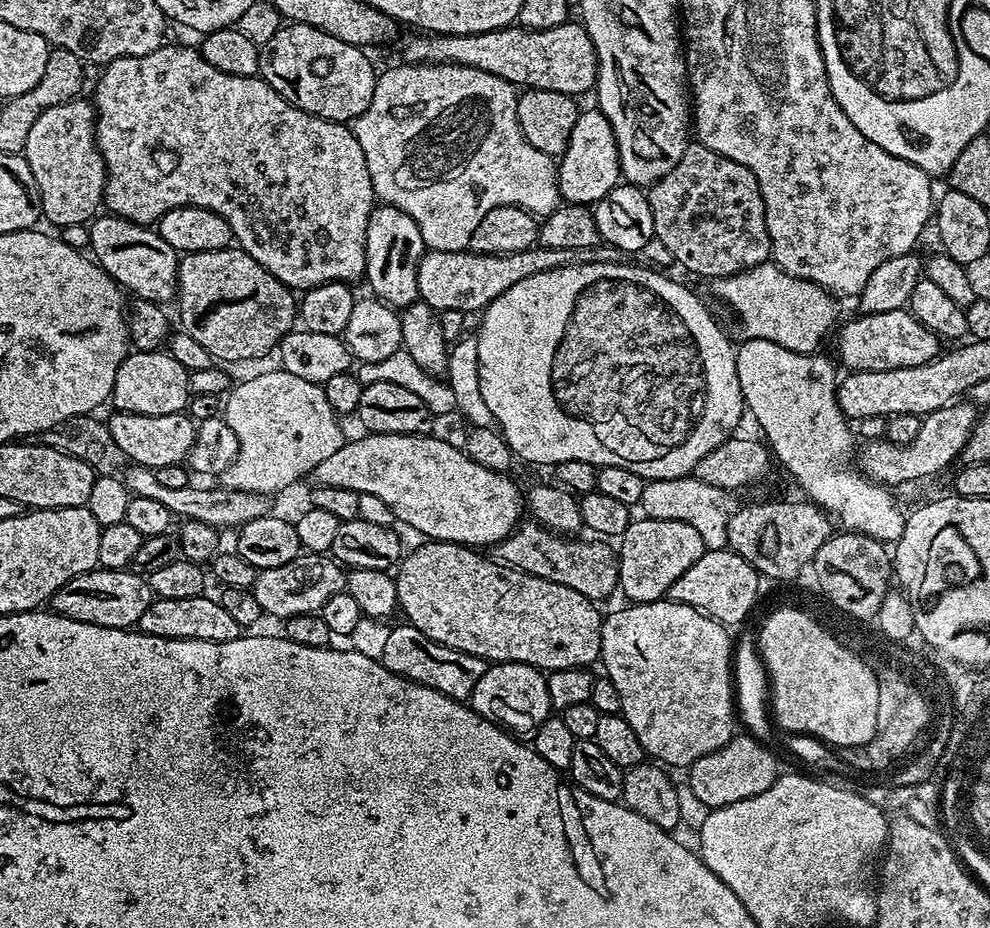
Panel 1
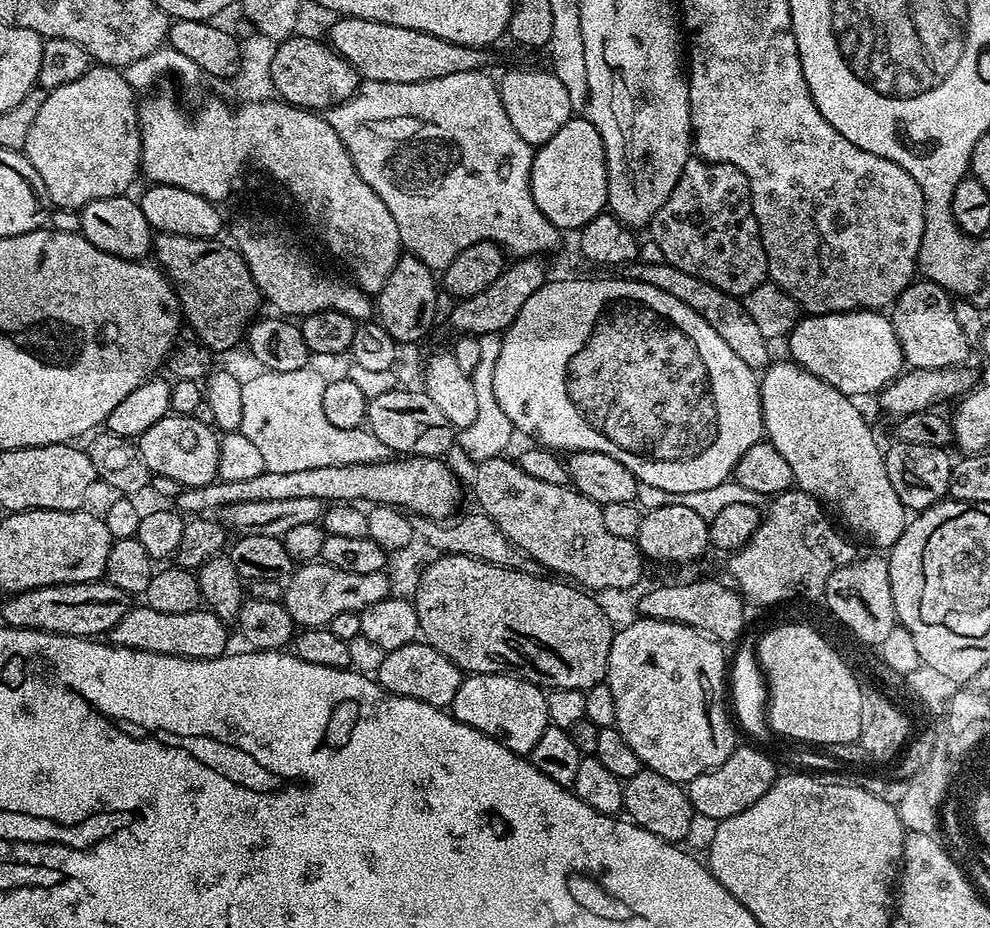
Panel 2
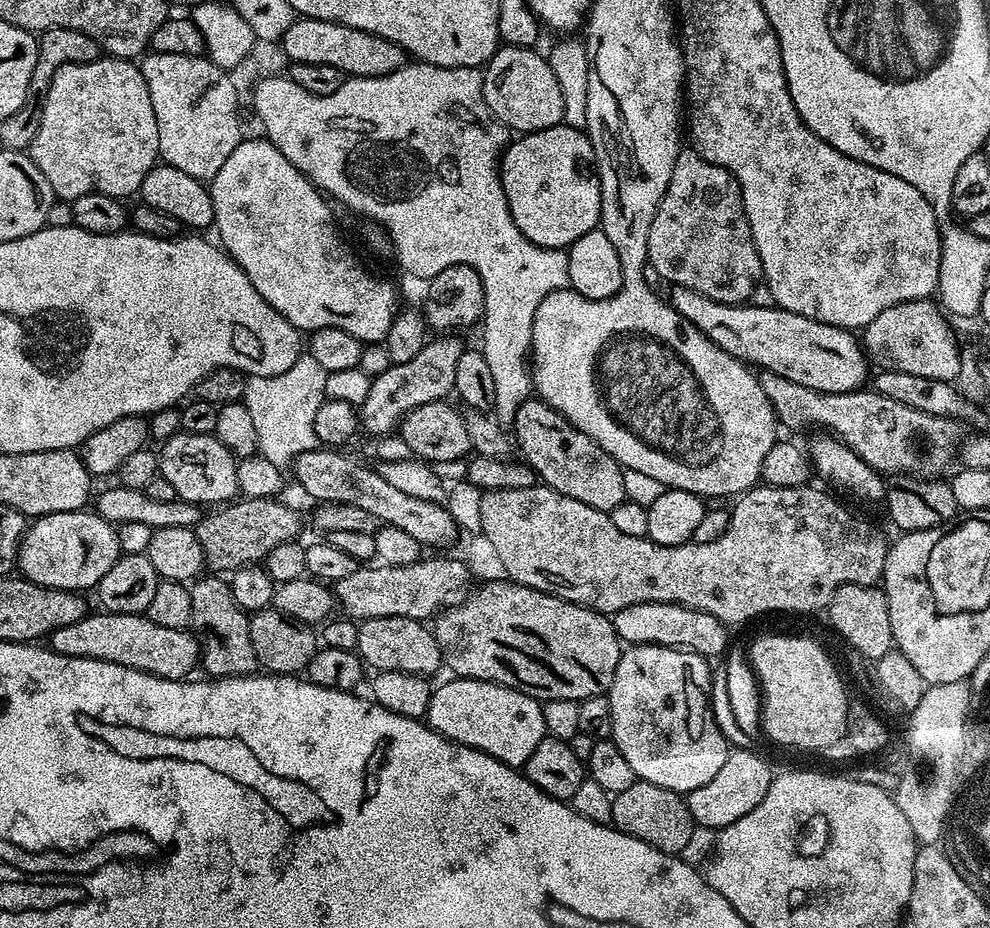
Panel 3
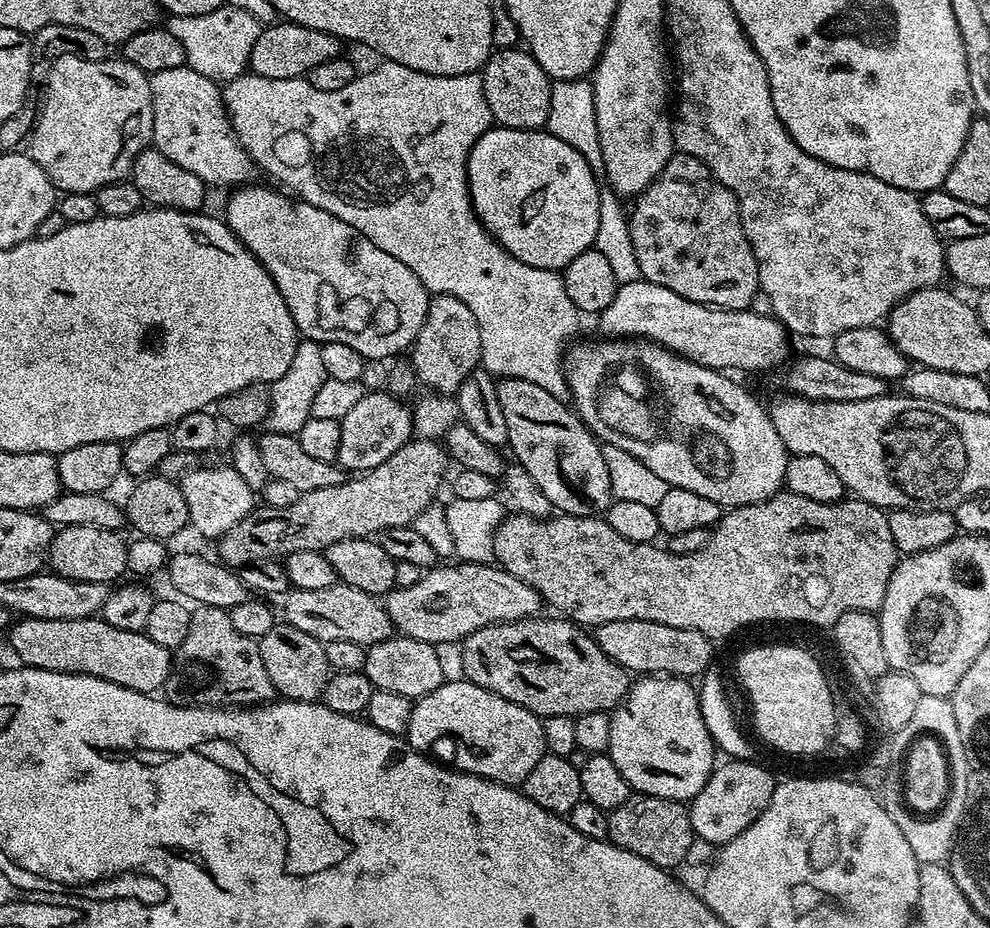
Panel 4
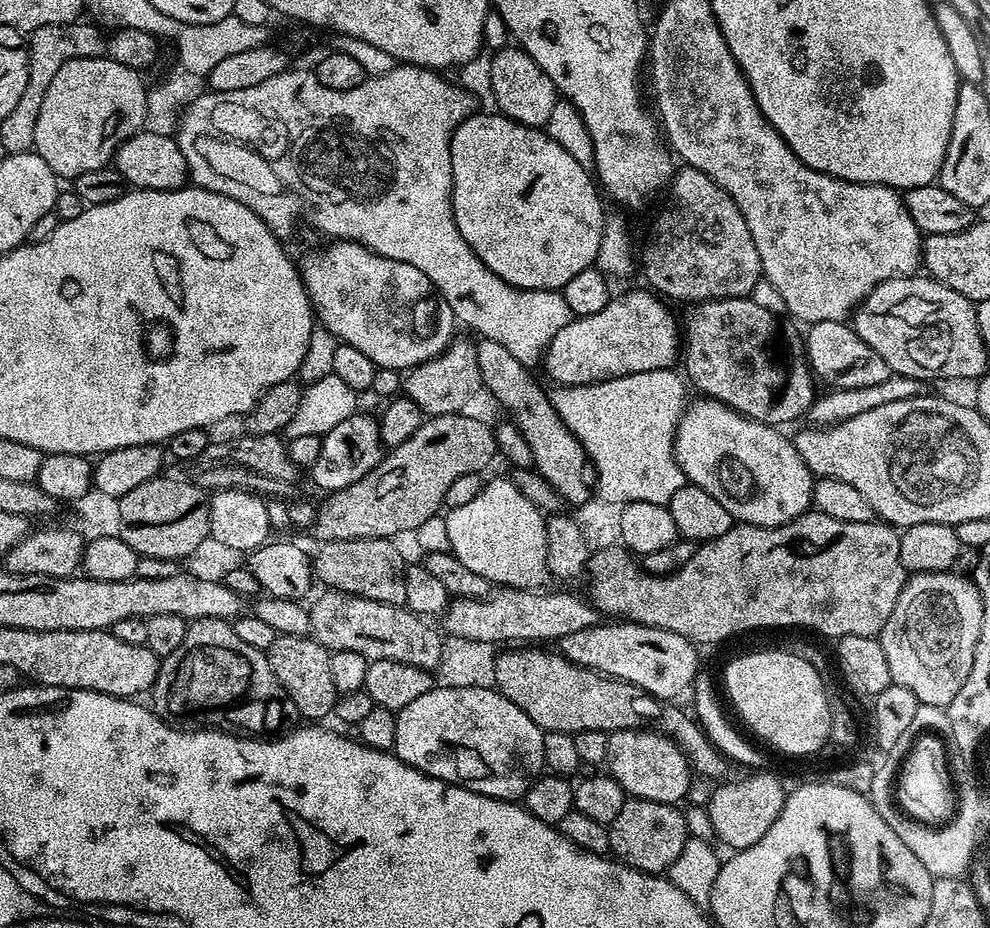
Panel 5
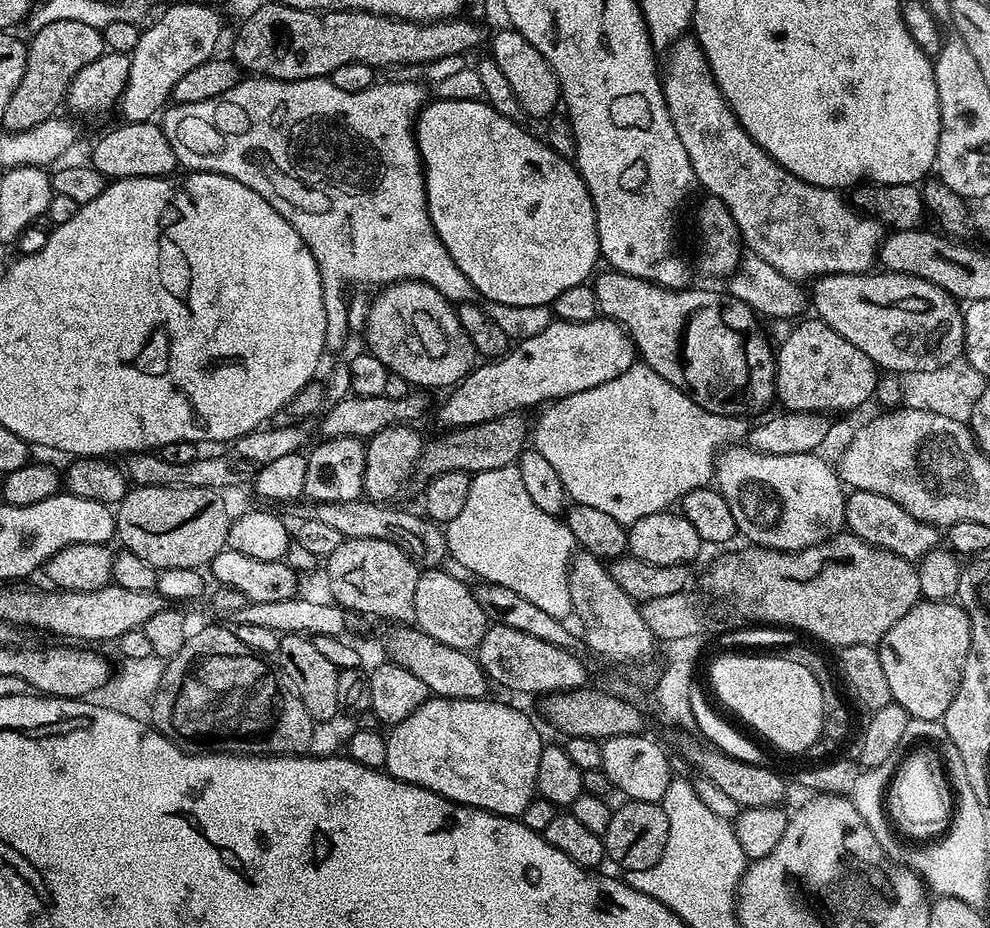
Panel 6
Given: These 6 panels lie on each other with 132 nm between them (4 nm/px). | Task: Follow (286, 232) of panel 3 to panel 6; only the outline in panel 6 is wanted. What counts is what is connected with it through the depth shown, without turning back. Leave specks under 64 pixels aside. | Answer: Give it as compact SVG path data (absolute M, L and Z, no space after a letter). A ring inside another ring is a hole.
M400 280L396 284L389 284L381 287L380 292L376 296L376 301L368 308L368 321L364 324L364 332L368 335L368 344L366 344L367 351L371 352L372 355L378 357L378 359L388 367L389 372L398 374L402 378L406 378L406 382L410 386L418 387L420 390L428 390L424 388L444 388L443 390L451 389L453 386L460 383L478 363L478 353L476 347L470 342L470 338L466 334L466 330L462 326L462 322L456 316L456 308L454 307L453 301L445 298L438 290L434 290L434 286L430 286L426 282L421 280Z

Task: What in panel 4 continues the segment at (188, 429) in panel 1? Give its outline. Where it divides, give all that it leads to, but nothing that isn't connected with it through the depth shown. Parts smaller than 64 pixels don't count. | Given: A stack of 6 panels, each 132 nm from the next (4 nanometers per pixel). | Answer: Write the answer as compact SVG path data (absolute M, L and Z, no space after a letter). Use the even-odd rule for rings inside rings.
M231 466L191 468L183 480L179 481L179 486L186 498L189 525L193 529L196 527L212 542L219 541L220 537L226 534L226 530L238 526L238 522L242 522L242 518L246 518L246 514L250 514L258 504L257 493L246 484L242 474L238 474L238 470L234 470Z

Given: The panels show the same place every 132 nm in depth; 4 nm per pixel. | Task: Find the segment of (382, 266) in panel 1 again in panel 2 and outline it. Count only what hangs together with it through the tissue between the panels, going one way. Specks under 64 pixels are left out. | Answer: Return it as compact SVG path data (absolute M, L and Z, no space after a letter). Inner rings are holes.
M411 254L401 255L400 260L390 270L390 276L386 278L386 284L382 286L380 295L375 297L374 308L378 313L378 323L390 334L390 338L396 340L397 345L416 344L432 328L436 320L436 288L438 292L438 280L434 277L433 269L427 268L416 256Z

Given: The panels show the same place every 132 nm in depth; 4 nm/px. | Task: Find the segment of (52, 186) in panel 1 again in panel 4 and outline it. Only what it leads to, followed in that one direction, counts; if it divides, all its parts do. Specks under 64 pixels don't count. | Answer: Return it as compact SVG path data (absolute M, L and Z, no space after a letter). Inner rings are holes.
M57 56L51 61L30 155L61 193L94 194L110 182L129 179L138 154L153 143L154 110L149 77L149 73L123 58L87 60L85 56Z

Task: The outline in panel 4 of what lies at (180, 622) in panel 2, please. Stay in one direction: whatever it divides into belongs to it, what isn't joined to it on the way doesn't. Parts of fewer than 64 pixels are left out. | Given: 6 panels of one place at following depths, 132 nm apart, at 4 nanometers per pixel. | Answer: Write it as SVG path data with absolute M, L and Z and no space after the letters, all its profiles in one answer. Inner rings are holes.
M20 618L7 633L21 665L55 672L77 672L97 676L130 690L156 694L174 671L174 656L166 646L154 642L144 631L122 630L102 618L81 620L34 620Z

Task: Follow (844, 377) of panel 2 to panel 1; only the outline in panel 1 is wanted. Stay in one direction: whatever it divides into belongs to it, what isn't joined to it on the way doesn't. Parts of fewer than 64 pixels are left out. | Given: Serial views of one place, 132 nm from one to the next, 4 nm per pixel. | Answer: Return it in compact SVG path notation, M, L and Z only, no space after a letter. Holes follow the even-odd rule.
M904 308L898 310L886 310L882 314L856 314L853 320L848 320L844 325L839 325L840 334L836 338L836 352L840 355L839 363L845 364L845 369L853 372L877 372L878 370L898 370L906 366L922 366L930 362L934 357L939 356L942 351L942 341L935 336L918 318L914 318L911 312Z

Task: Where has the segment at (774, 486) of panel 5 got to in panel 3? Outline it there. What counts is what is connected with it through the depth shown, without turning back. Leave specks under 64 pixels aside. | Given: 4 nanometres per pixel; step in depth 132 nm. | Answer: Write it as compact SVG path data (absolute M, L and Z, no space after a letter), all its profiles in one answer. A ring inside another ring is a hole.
M629 279L627 284L619 288L610 298L591 300L582 294L572 291L571 287L560 288L557 292L551 292L538 306L534 314L534 330L532 331L532 351L530 353L530 371L532 374L532 386L535 395L545 400L555 412L560 412L569 420L575 428L582 430L606 454L610 454L620 463L620 467L638 474L647 474L658 482L662 482L665 488L677 488L693 492L701 498L708 496L732 496L739 497L740 493L757 487L760 480L762 462L770 446L774 446L778 439L778 421L776 411L770 406L760 385L757 373L743 360L726 354L698 326L694 326L682 314L678 314L676 308L671 307L667 299L664 300L656 292L644 288L640 280Z

